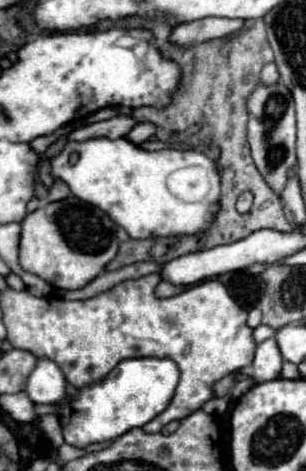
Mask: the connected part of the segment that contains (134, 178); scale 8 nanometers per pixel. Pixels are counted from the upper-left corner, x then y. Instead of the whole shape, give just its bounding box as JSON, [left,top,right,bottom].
[53,139,221,239]

